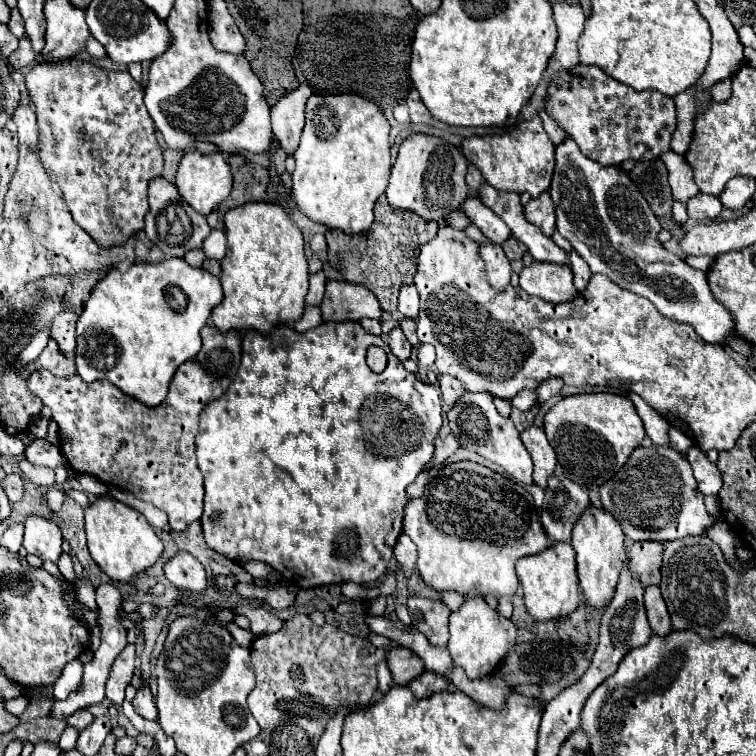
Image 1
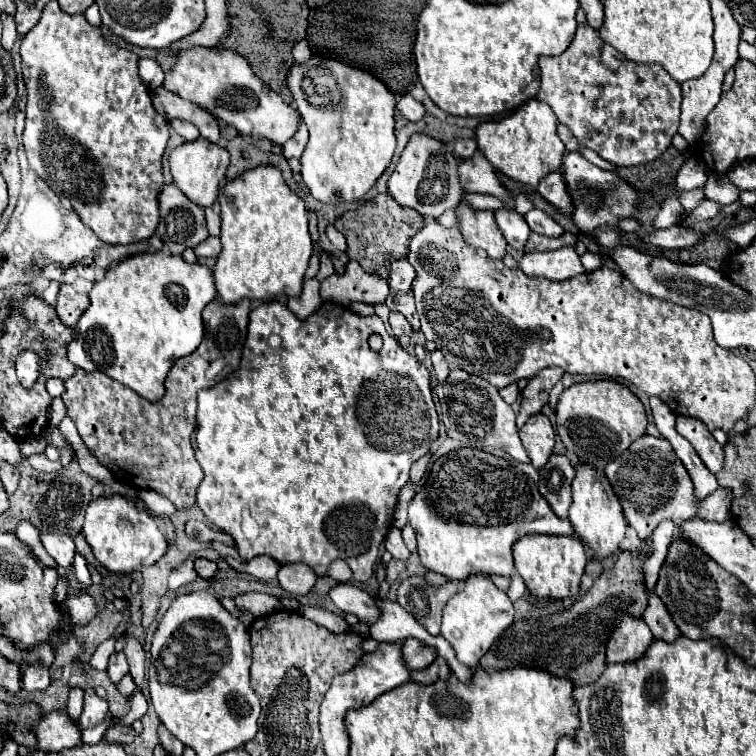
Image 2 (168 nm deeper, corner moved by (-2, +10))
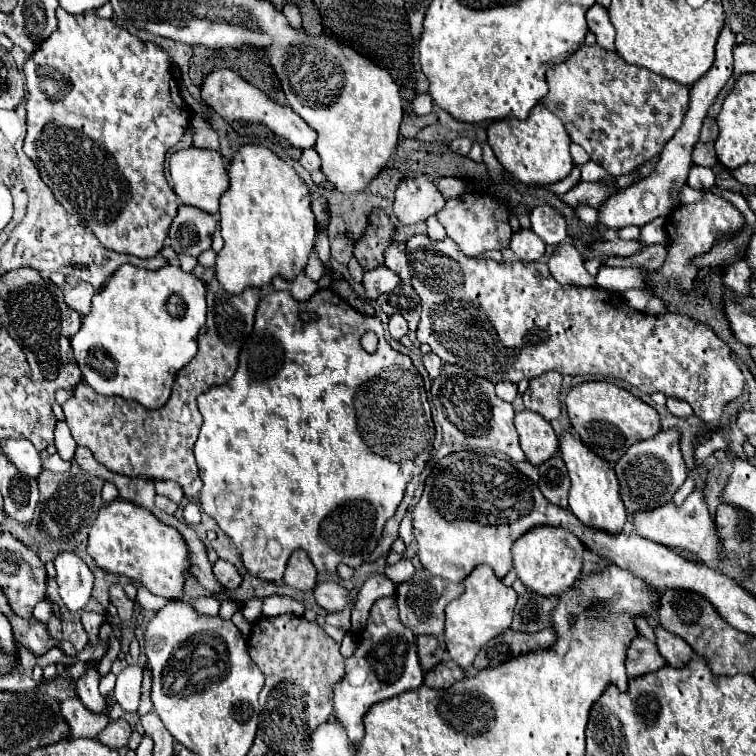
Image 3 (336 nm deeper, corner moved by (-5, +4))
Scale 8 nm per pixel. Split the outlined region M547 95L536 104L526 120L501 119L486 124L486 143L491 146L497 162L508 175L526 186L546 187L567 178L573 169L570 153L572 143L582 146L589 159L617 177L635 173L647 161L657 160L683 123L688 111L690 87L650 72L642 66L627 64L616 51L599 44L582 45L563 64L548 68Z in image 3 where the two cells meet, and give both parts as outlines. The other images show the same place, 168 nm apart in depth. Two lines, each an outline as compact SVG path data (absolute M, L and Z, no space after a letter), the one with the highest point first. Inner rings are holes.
M599 44L582 45L563 64L548 68L546 81L547 95L540 103L561 119L572 143L582 146L589 159L605 168L614 179L635 173L647 161L657 160L681 127L688 111L689 86L650 72L642 66L627 64L616 51L602 48Z
M538 103L526 120L501 119L486 124L486 143L491 146L497 162L508 175L526 186L546 187L567 178L573 169L570 153L572 140L557 115L550 112L543 103Z

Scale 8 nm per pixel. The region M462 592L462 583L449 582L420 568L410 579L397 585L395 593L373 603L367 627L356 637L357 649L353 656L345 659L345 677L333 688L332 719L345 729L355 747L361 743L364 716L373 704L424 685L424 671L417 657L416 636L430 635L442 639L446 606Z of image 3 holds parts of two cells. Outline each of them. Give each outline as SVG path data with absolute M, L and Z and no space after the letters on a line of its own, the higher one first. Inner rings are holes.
M422 568L416 569L413 576L402 584L397 585L395 595L401 624L409 628L413 635L430 635L439 639L444 637L446 606L464 592L462 583L453 583L441 577L433 576Z
M394 594L379 598L373 603L373 607L370 608L367 627L358 634L356 640L358 643L355 653L350 658L345 659L345 677L342 677L342 680L337 682L333 688L334 713L332 713L332 719L345 729L349 741L355 747L358 747L364 735L364 716L373 707L373 704L421 687L421 685L424 685L424 671L417 657L416 637L409 628L401 624L398 604Z

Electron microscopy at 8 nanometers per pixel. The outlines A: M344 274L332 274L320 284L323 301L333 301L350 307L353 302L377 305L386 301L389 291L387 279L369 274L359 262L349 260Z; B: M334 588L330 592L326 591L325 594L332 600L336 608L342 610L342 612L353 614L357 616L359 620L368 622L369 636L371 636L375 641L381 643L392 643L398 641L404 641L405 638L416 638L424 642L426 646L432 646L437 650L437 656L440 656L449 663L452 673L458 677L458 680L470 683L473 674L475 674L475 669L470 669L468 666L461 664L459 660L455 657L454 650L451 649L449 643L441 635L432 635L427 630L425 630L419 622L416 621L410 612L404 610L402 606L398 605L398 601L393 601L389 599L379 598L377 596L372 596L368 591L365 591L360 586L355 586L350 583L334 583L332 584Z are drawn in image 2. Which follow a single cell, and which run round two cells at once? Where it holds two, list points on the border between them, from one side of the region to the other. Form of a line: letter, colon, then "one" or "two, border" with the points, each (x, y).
A: one
B: two, border (374, 597), (374, 605), (379, 613), (369, 625)

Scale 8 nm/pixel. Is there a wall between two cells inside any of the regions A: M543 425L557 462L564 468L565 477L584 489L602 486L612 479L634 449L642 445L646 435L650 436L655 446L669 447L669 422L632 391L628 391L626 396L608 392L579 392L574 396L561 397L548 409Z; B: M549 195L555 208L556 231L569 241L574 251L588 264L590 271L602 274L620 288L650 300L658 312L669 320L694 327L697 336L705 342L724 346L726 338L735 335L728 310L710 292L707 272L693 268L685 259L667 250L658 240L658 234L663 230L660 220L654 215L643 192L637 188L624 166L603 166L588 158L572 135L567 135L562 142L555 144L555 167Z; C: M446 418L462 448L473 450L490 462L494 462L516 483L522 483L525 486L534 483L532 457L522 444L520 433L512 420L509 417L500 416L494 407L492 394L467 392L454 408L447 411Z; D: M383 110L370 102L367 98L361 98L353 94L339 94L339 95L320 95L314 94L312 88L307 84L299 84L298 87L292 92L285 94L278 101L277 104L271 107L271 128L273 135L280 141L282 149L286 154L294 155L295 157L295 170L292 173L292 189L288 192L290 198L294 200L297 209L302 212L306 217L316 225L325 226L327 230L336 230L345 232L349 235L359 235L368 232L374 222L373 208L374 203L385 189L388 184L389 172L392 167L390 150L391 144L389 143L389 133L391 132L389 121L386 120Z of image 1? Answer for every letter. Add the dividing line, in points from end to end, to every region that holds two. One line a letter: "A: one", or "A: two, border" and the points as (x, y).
A: two, border (627, 395), (635, 407), (636, 413), (647, 434)
B: one
C: one
D: two, border (313, 93), (305, 104), (304, 125), (300, 141), (292, 152), (293, 154)

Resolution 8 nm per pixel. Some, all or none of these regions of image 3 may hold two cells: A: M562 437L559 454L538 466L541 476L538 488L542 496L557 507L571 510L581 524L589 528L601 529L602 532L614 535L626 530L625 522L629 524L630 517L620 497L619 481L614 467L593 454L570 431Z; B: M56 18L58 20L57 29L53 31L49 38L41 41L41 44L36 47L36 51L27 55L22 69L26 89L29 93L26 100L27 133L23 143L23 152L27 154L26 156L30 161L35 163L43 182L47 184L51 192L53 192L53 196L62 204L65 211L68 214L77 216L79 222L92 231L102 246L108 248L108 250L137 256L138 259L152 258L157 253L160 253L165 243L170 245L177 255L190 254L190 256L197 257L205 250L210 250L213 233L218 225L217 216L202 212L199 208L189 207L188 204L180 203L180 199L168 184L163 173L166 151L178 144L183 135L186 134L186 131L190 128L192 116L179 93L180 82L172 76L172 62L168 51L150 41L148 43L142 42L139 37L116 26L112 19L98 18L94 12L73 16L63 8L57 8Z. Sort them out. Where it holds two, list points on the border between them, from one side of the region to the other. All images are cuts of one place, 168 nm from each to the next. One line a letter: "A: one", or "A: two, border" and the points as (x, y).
A: two, border (559, 453), (569, 478), (568, 508)
B: two, border (180, 203), (168, 227), (166, 242)

